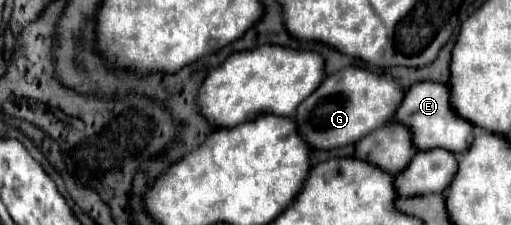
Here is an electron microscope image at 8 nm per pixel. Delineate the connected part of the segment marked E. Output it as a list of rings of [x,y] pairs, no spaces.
[[[420,82],[414,84],[406,92],[406,102],[402,102],[402,110],[398,110],[396,120],[406,118],[406,122],[414,122],[416,134],[414,142],[418,142],[418,150],[428,150],[428,148],[446,148],[452,152],[458,152],[460,156],[466,154],[470,142],[468,138],[472,136],[474,124],[464,120],[450,104],[450,86],[440,84],[440,82]]]

